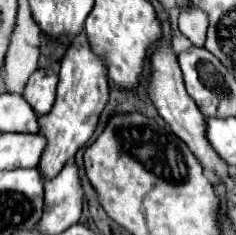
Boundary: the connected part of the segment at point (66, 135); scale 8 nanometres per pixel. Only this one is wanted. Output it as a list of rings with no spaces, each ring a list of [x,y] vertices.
[[[78,35],[72,39],[66,55],[62,57],[58,95],[50,113],[40,117],[40,133],[48,139],[48,145],[40,159],[40,171],[46,179],[56,177],[56,173],[74,159],[76,151],[88,143],[98,125],[100,113],[108,103],[110,87],[108,87],[108,67],[96,53],[92,53],[90,43],[80,43]]]

